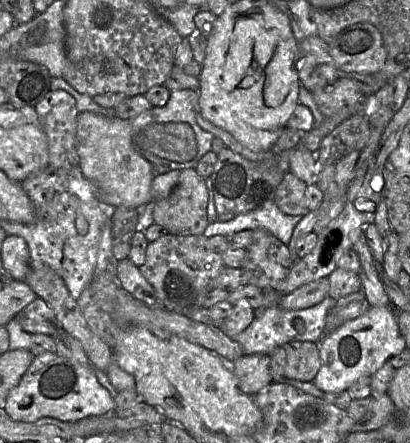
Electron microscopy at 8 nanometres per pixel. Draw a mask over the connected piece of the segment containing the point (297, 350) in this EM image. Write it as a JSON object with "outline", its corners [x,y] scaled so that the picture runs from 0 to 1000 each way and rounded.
{"outline":[[[707,770],[690,781],[690,788],[698,792],[693,828],[698,853],[763,862],[783,826],[776,774]]]}

